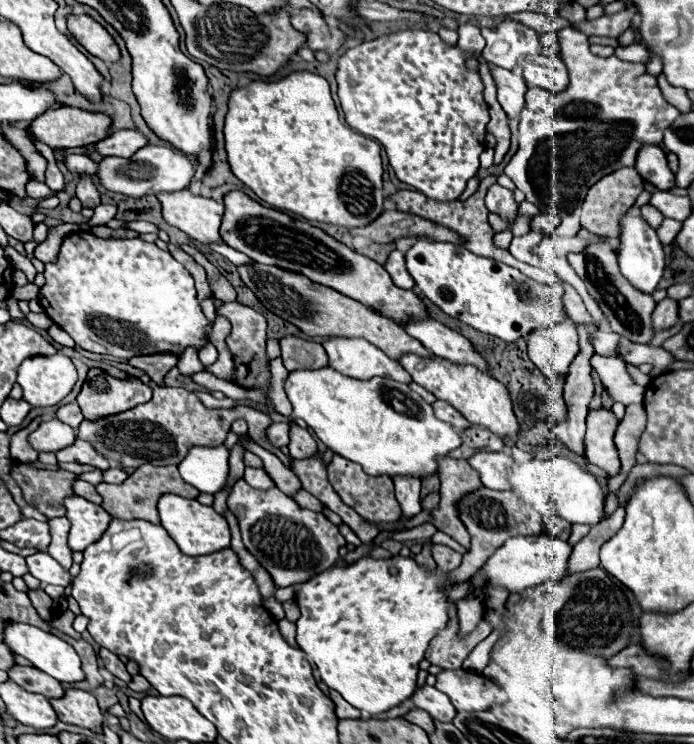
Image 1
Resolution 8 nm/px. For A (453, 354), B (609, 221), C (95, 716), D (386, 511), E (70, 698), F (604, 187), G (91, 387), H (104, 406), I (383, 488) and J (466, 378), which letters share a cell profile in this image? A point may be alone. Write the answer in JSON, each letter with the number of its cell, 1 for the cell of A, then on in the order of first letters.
{"A":1,"B":2,"C":3,"D":4,"E":3,"F":2,"G":5,"H":5,"I":4,"J":6}

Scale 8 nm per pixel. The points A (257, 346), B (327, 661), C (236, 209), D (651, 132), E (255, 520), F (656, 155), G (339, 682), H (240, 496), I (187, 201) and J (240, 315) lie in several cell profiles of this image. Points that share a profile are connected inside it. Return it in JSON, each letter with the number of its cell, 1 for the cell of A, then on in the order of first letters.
{"A":1,"B":2,"C":3,"D":4,"E":5,"F":6,"G":2,"H":5,"I":7,"J":1}

